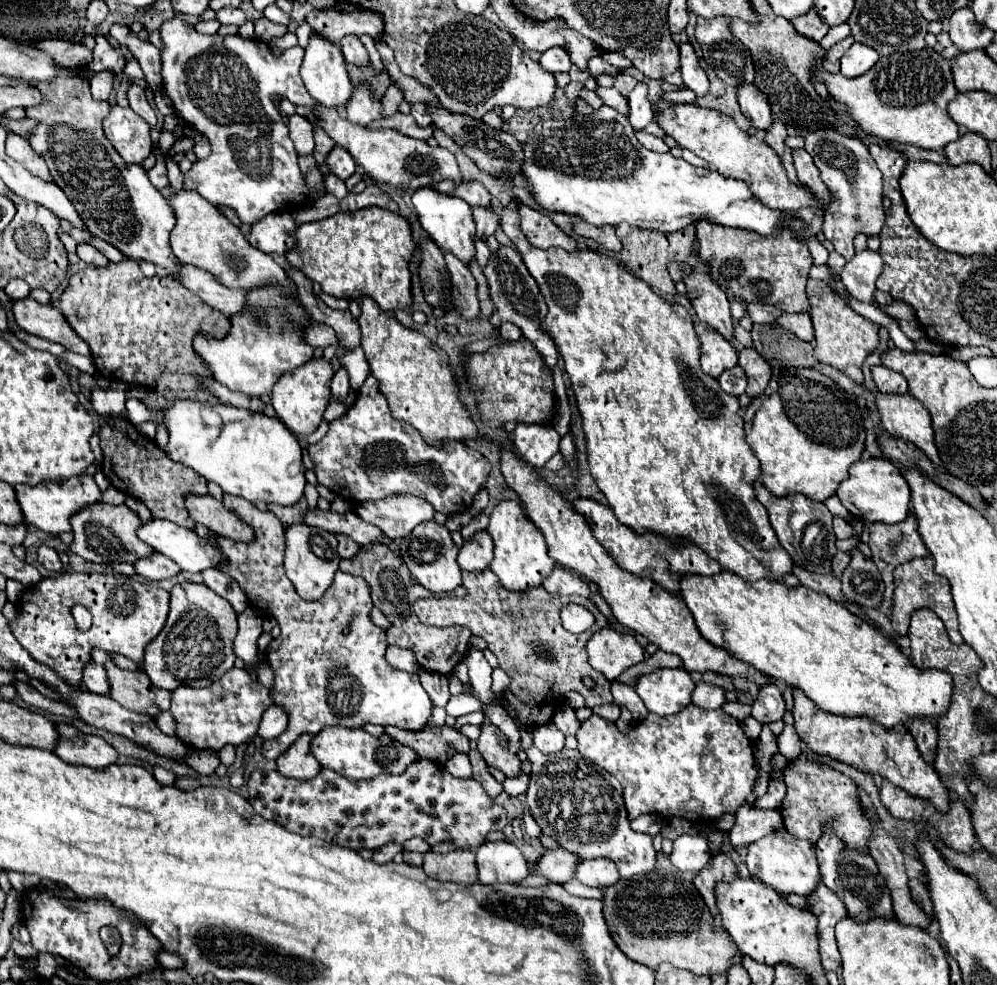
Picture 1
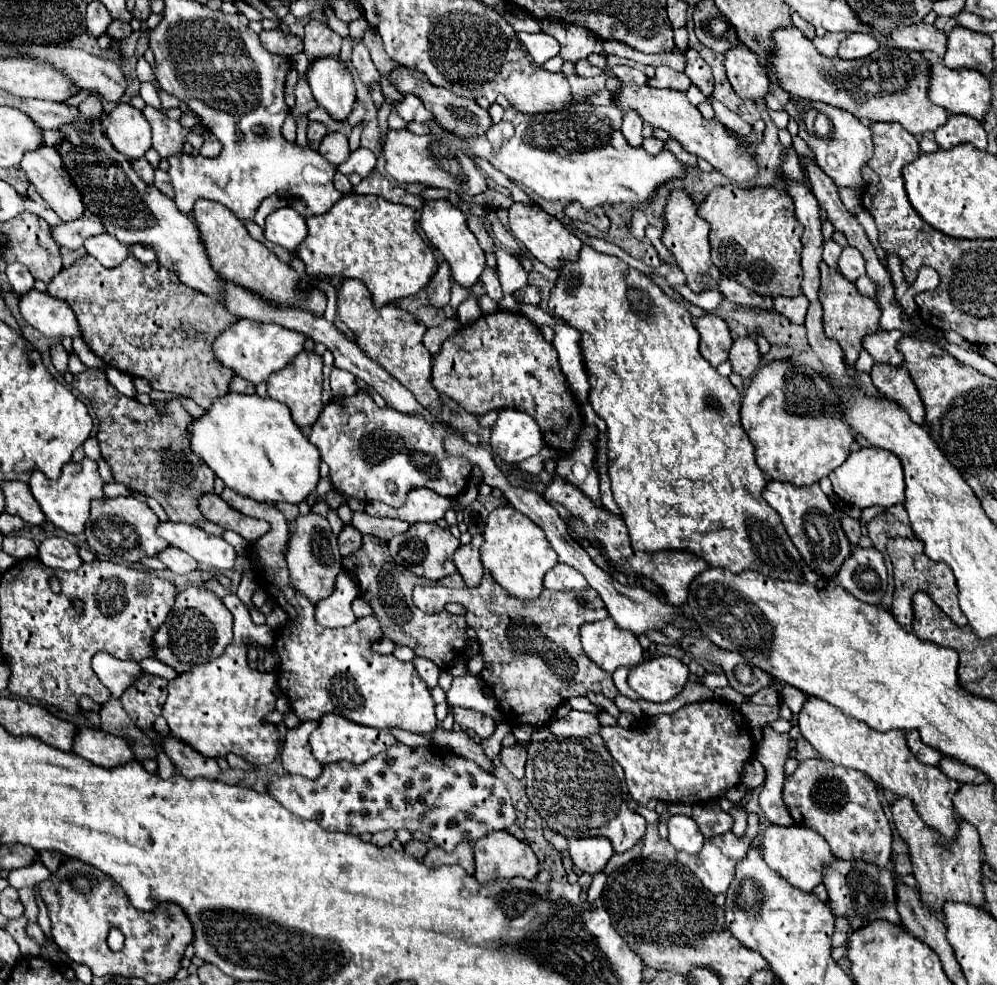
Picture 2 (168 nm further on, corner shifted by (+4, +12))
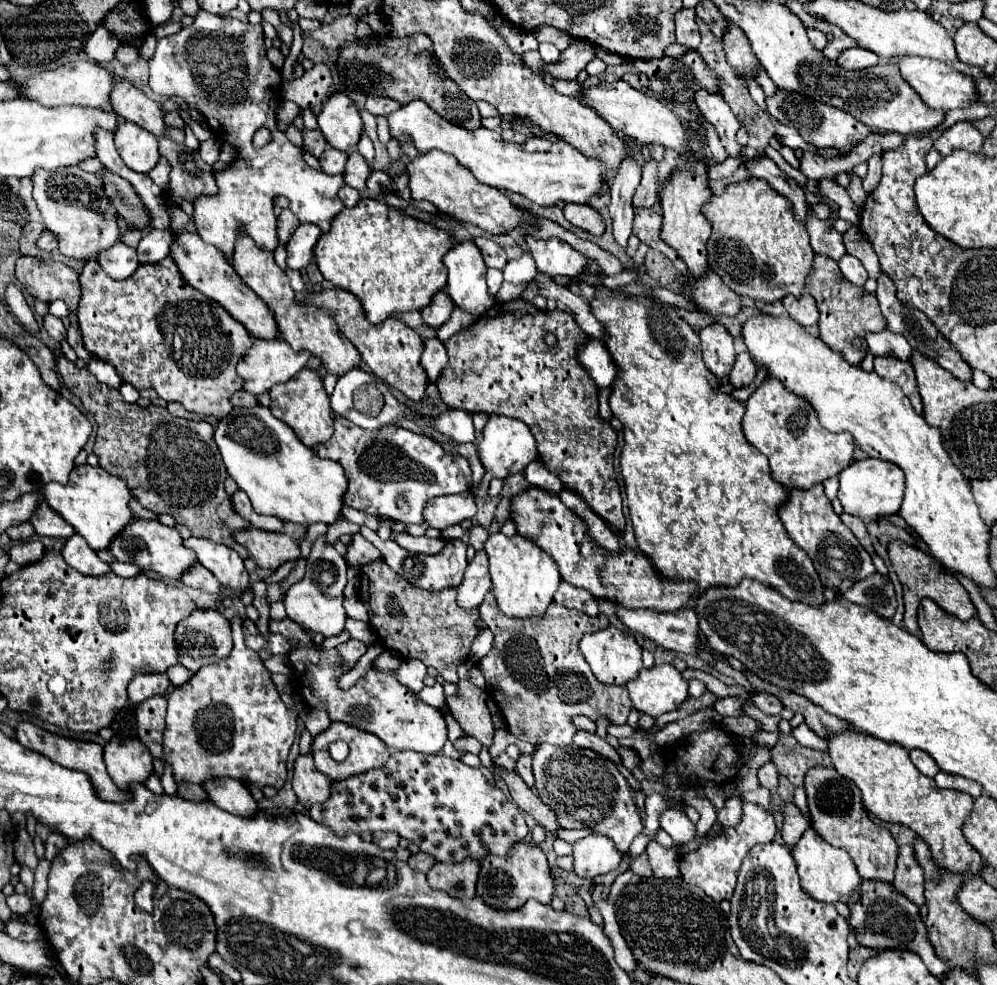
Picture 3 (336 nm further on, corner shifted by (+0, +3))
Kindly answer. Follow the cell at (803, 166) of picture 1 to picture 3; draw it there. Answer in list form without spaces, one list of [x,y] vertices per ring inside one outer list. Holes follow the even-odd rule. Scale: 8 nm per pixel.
[[[881,272],[879,278],[877,278],[877,292],[875,292],[875,294],[877,294],[877,300],[879,300],[881,312],[883,312],[885,320],[887,320],[887,330],[897,332],[897,334],[903,334],[915,350],[919,350],[923,356],[927,356],[927,358],[931,358],[933,362],[937,362],[941,368],[947,368],[947,370],[949,370],[951,374],[955,374],[959,380],[971,380],[971,368],[969,368],[969,364],[961,360],[961,356],[959,356],[959,354],[953,350],[953,346],[949,346],[949,342],[935,330],[935,326],[927,320],[927,316],[925,316],[923,312],[919,312],[919,310],[915,310],[915,308],[911,310],[909,306],[901,304],[901,302],[897,300],[895,288],[893,288],[893,280],[889,280],[889,276],[885,276],[885,272]]]

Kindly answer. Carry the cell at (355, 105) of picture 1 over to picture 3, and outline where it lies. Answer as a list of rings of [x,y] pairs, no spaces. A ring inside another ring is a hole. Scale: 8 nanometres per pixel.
[[[363,132],[361,134],[361,140],[359,140],[359,146],[357,146],[357,150],[367,158],[367,162],[371,164],[373,162],[373,156],[375,156],[375,150],[373,150],[373,142],[369,140],[369,136]]]

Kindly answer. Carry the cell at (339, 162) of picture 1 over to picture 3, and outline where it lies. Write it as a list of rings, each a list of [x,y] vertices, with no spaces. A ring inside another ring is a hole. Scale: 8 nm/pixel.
[[[327,148],[323,152],[323,156],[319,158],[321,168],[325,174],[343,174],[345,172],[345,162],[347,162],[347,154],[345,152],[337,152],[335,148]]]

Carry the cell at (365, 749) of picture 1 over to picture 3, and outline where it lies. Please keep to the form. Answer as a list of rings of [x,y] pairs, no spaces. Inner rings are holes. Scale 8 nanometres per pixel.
[[[331,722],[331,726],[313,740],[311,748],[313,748],[313,758],[315,758],[317,770],[323,772],[325,776],[329,776],[331,780],[345,780],[349,776],[355,776],[355,774],[367,772],[371,768],[383,766],[389,760],[389,756],[391,756],[389,748],[385,748],[385,744],[381,740],[377,740],[377,736],[371,736],[369,732],[361,732],[359,728],[353,728],[353,726],[345,724],[345,722]],[[337,740],[343,740],[349,746],[349,756],[343,762],[333,760],[331,754],[329,754],[329,744],[337,742]]]

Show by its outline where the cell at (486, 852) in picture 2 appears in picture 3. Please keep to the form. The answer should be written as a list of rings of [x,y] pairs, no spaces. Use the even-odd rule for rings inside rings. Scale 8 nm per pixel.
[[[517,842],[505,856],[487,854],[481,862],[479,882],[477,882],[477,896],[481,896],[489,906],[501,910],[513,910],[523,906],[529,898],[539,900],[541,904],[549,904],[553,896],[553,878],[549,872],[549,864],[545,854],[527,842]]]

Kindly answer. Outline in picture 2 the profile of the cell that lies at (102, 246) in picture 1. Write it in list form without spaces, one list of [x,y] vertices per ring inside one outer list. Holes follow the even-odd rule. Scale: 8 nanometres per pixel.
[[[85,217],[85,219],[77,219],[77,221],[69,221],[69,223],[51,227],[53,239],[61,247],[69,247],[69,249],[83,247],[83,241],[89,235],[97,235],[101,231],[103,231],[103,225],[95,217]]]

